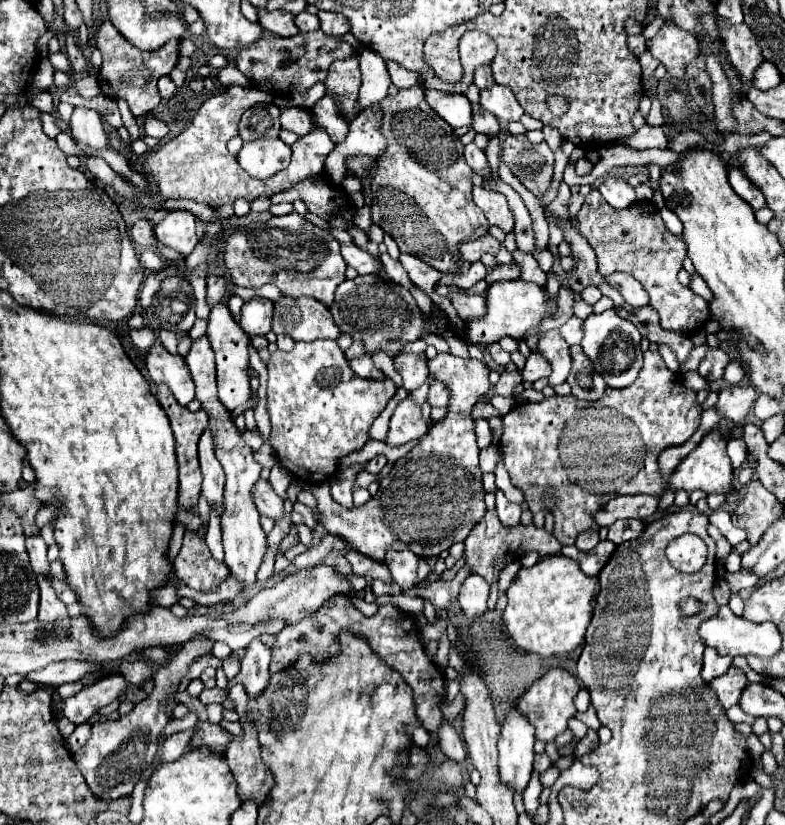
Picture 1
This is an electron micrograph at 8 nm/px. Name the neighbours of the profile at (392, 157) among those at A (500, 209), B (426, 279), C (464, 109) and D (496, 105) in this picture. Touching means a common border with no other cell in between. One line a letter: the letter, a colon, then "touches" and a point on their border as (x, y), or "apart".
A: touches (478, 206)
B: touches (422, 261)
C: touches (436, 112)
D: apart

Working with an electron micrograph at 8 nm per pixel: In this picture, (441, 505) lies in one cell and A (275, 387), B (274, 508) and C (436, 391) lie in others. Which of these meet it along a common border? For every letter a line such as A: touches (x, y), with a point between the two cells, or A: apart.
A: touches (318, 483)
B: apart
C: touches (448, 388)

